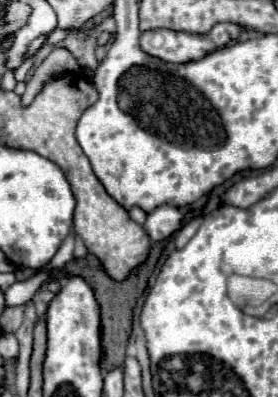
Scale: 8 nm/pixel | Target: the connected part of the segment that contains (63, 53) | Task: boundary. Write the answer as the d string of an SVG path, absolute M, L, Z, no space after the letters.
M55 48L47 56L47 60L37 68L37 72L33 72L31 78L27 80L27 90L23 94L23 104L31 104L31 100L41 90L43 82L47 82L47 78L57 78L63 72L75 72L75 70L79 70L79 64L71 56L71 52L65 50L65 48Z

